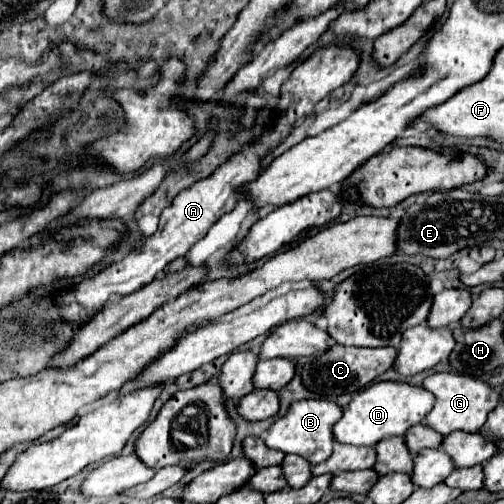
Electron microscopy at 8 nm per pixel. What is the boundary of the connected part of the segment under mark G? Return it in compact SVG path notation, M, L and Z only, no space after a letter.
M433 373L421 385L435 395L435 405L427 415L427 425L443 435L449 435L457 429L469 433L479 431L483 427L483 421L487 421L487 413L491 413L491 409L495 409L495 405L499 403L499 391L491 387L487 381L481 381L471 375Z

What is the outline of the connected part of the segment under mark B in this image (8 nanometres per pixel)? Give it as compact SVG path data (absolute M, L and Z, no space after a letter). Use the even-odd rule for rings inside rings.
M303 399L303 401L297 401L297 403L293 403L289 407L285 417L277 419L271 425L271 431L269 431L269 437L265 439L265 443L271 449L301 455L311 465L317 465L317 463L325 461L333 453L335 435L331 435L331 427L335 425L335 421L339 421L339 417L343 417L343 409L333 401L327 401L327 399Z

